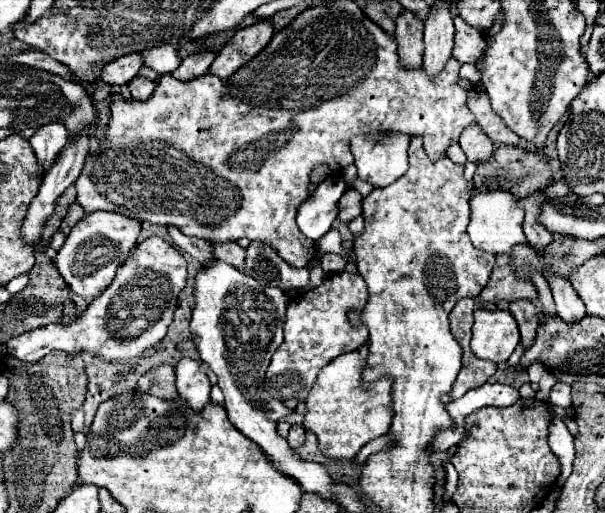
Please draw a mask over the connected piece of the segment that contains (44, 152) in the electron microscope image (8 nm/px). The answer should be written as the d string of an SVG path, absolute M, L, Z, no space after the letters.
M60 122L46 124L36 130L36 134L30 138L30 144L34 148L34 154L38 158L38 164L44 168L52 168L56 164L56 158L68 144L68 132Z

